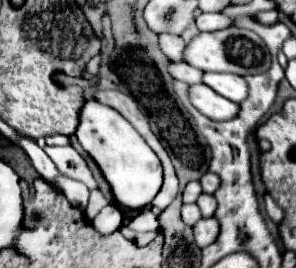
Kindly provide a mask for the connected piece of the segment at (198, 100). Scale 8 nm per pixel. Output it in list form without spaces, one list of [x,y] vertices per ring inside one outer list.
[[[198,83],[198,85],[192,85],[188,89],[188,97],[190,97],[190,103],[206,117],[210,119],[216,119],[216,121],[228,121],[232,117],[236,117],[238,113],[238,105],[224,99],[222,95],[218,95],[214,89],[210,89],[208,85],[204,83]]]

